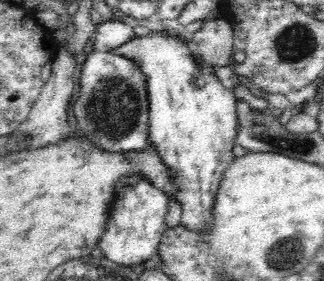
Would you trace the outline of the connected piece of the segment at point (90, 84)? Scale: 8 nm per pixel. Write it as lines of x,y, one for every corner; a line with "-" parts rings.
111,20
100,23
95,29
92,36
94,42
93,51
89,53
83,66
81,66
81,74
79,74
79,83
81,90
79,97
73,102
73,114
77,120
77,128
81,132
81,136
89,138
97,148
101,148
103,152
129,152
137,153
149,148
149,101
147,100
147,84
146,77
137,63
127,56
114,54
113,50
126,44
133,39
134,28
124,24
122,21

